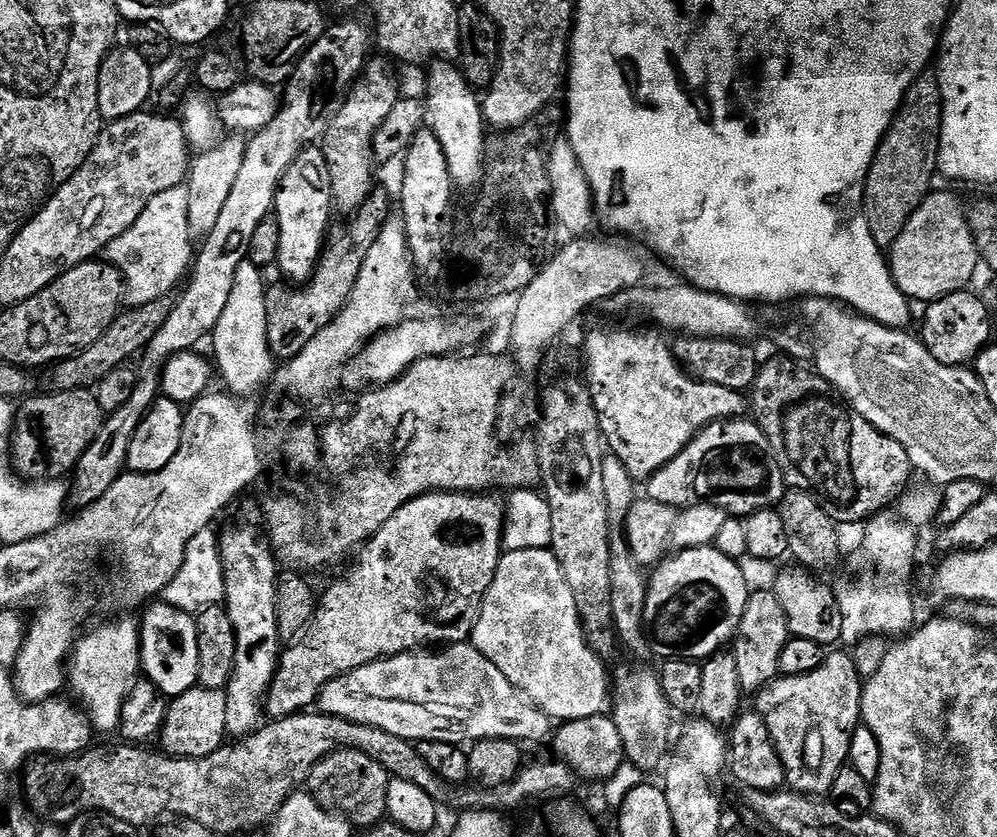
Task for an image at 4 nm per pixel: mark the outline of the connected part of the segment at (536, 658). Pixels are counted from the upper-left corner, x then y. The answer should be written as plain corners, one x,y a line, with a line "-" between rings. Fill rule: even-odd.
548,548
514,550
513,552
505,551
501,555
500,565
494,574
494,582
490,582
490,590
486,590
484,601
480,603
478,622
472,631
470,643
486,658
490,658
490,662
494,662
494,666
498,666
498,670
502,670
502,674
506,674
506,678
510,678
513,686
520,692
525,692
545,714
552,717
553,721
581,720
591,716
602,716
609,711
610,672
608,676
607,670
604,669
605,661
602,659
599,651
588,643
588,638
584,635
584,624
581,622
580,615
578,614
578,606
574,602
574,590
570,590
570,586
562,574
562,566
556,560
554,553

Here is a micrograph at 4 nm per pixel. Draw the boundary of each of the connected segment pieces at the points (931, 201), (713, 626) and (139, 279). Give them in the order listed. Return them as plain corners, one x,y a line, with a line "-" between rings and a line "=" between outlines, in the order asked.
929,192
890,249
894,282
912,302
941,300
944,296
965,291
976,276
976,267
980,268
981,264
965,205
960,205
959,198
952,192
=
714,546
685,548
672,555
655,565
656,573
651,573
644,626
661,657
703,662
735,641
742,614
746,614
748,580
741,565
=
187,187
162,190
162,194
153,198
146,206
146,210
142,210
138,222
134,222
134,226
130,226
126,234
118,234
118,238
114,238
114,242
110,242
102,253
103,259
114,265
124,275
124,300
127,307
141,308
158,299
158,294
167,293
164,291
171,286
172,280
180,276
176,268
184,267
188,270
193,267
194,246
192,248
192,243
194,243
194,237
190,230
190,194

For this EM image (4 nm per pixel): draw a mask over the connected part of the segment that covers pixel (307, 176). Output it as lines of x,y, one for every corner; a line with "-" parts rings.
305,146
294,159
281,179
274,214
282,230
282,242
278,242
278,269
292,279
289,281
307,282
316,273
316,264
320,261
334,217
330,170
326,166
323,147

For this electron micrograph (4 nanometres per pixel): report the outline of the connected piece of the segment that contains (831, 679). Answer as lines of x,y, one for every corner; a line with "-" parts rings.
840,650
829,651
827,655
825,655
824,661
822,661
821,665
818,666
818,668
815,669
813,672
804,673
801,676
781,675
779,678
773,680
771,684
767,684
767,686
765,686
765,688
760,693
758,693
758,695
755,697
756,706
754,706
755,711
760,714
761,718
765,720
766,726
769,727
769,732
770,732
771,738
773,739
773,744
777,748
778,754
781,756
782,766
787,772
787,783
786,783
787,787
789,789
792,789
798,792
807,792
809,796
818,796
821,798
827,797
829,793
831,793
832,787
834,786
834,777
838,774
838,770
842,770
848,764
848,751
850,750
850,738
852,737
852,731
854,731
855,728
861,727
861,724
862,724
862,721
860,719
860,707
862,706
862,694
864,693
864,685
862,683
862,677
859,674
858,666
855,665
855,658
853,656
853,653
848,650
844,650
847,652
836,652
836,651
840,651

